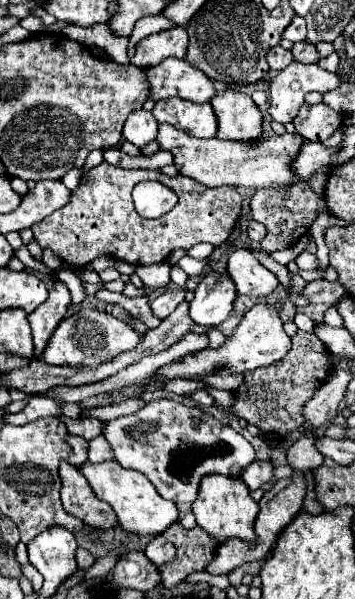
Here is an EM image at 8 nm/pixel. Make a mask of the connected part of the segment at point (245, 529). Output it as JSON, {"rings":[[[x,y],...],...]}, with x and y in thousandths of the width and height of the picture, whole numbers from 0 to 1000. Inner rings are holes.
{"rings":[[[580,793],[563,803],[558,833],[541,843],[541,853],[552,860],[552,873],[586,886],[614,907],[631,907],[648,896],[676,900],[715,900],[715,866],[732,853],[727,840],[704,830],[704,820],[693,806],[676,796],[637,796],[637,793]]]}

